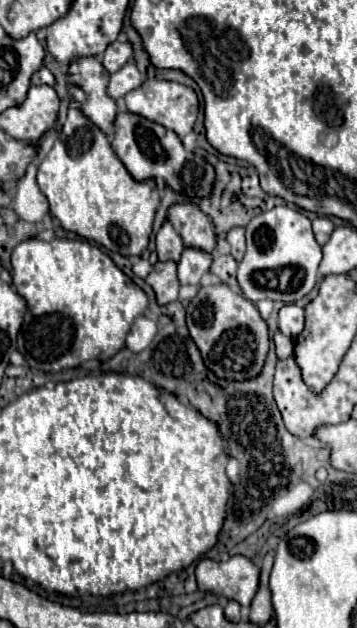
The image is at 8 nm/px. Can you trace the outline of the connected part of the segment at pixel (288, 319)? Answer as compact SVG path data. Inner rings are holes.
M286 304L278 312L278 328L284 336L296 338L304 328L304 310L296 304Z

